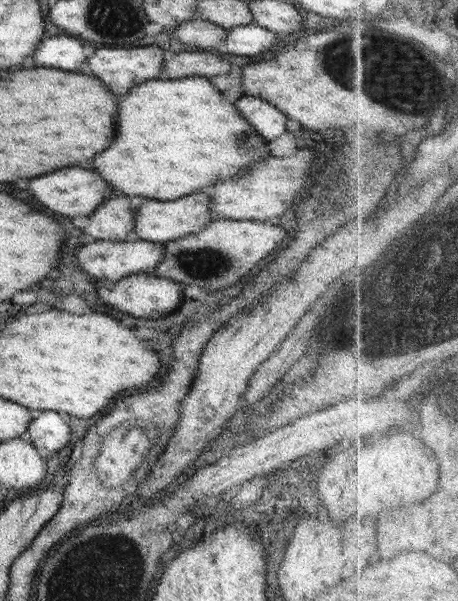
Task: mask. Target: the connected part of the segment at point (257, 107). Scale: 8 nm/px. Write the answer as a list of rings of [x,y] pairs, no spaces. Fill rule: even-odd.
[[[242,95],[235,101],[234,106],[254,126],[254,130],[262,134],[266,143],[270,143],[286,132],[286,114],[266,100]]]

